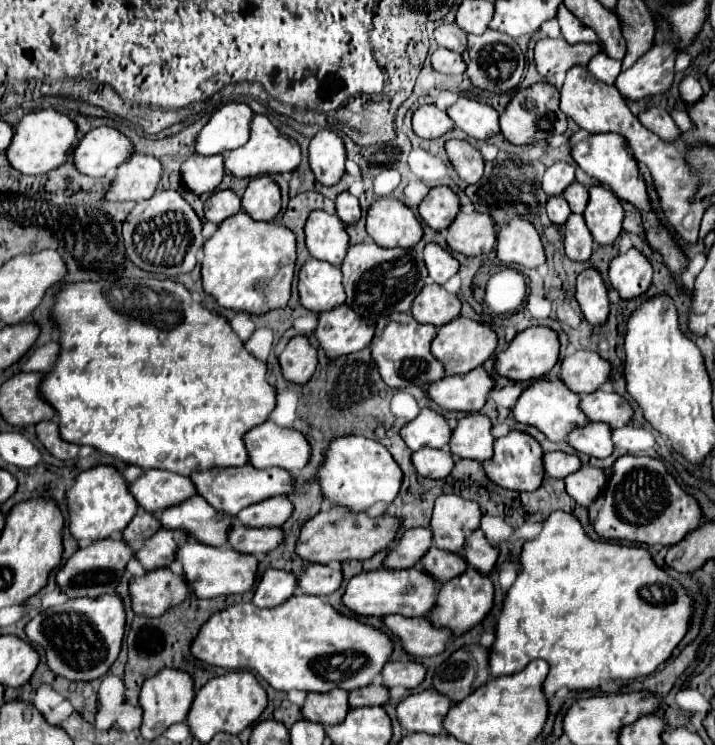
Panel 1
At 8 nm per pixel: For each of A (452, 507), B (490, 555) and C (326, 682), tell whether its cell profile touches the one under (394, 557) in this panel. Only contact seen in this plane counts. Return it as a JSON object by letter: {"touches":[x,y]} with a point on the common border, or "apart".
{"A":{"touches":[431,534]},"B":"apart","C":"apart"}

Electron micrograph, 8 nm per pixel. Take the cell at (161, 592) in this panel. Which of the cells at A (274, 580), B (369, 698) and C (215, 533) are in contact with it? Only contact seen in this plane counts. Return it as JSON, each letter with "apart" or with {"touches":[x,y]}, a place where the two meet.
{"A":"apart","B":"apart","C":"apart"}

